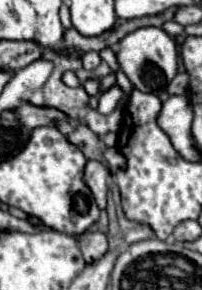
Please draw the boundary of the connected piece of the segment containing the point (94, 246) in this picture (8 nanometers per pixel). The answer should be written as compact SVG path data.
M85 231L79 237L79 249L85 261L97 261L107 253L107 237L101 231Z

